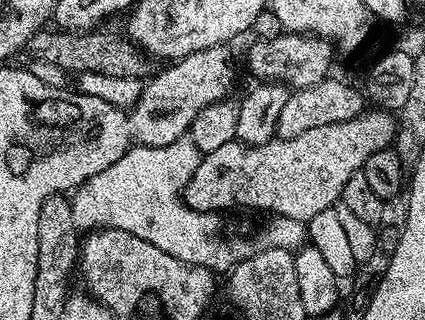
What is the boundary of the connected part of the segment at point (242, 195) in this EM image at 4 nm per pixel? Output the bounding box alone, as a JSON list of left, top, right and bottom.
[182,107,397,223]

